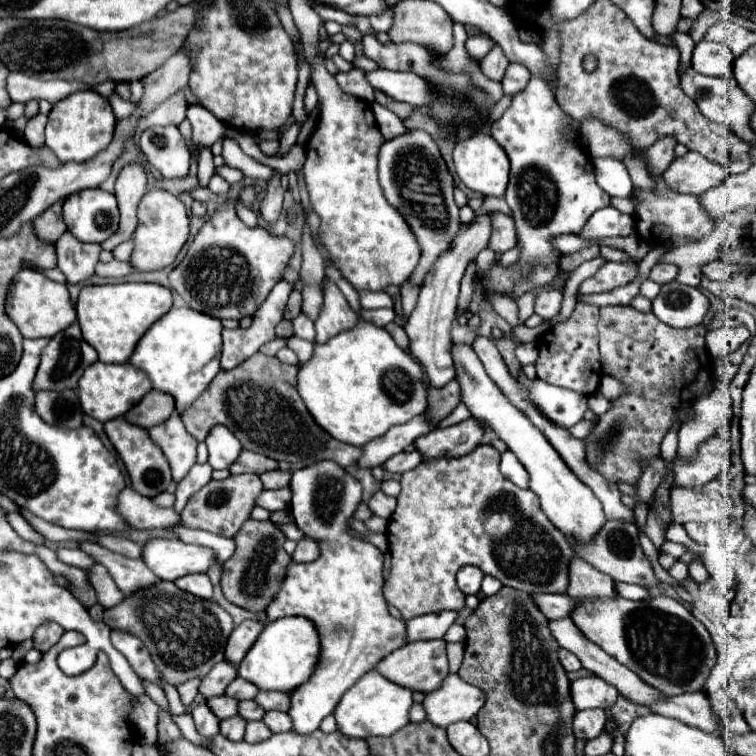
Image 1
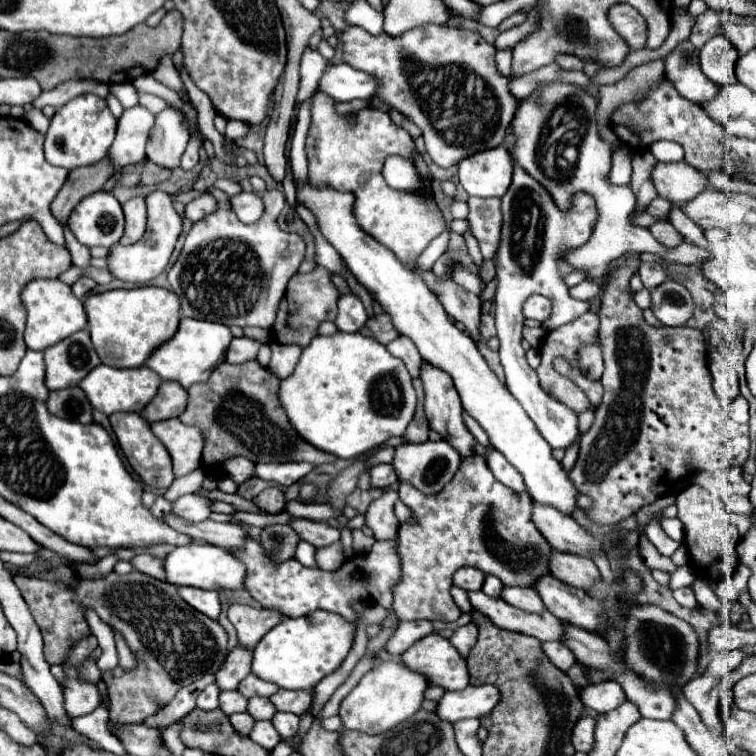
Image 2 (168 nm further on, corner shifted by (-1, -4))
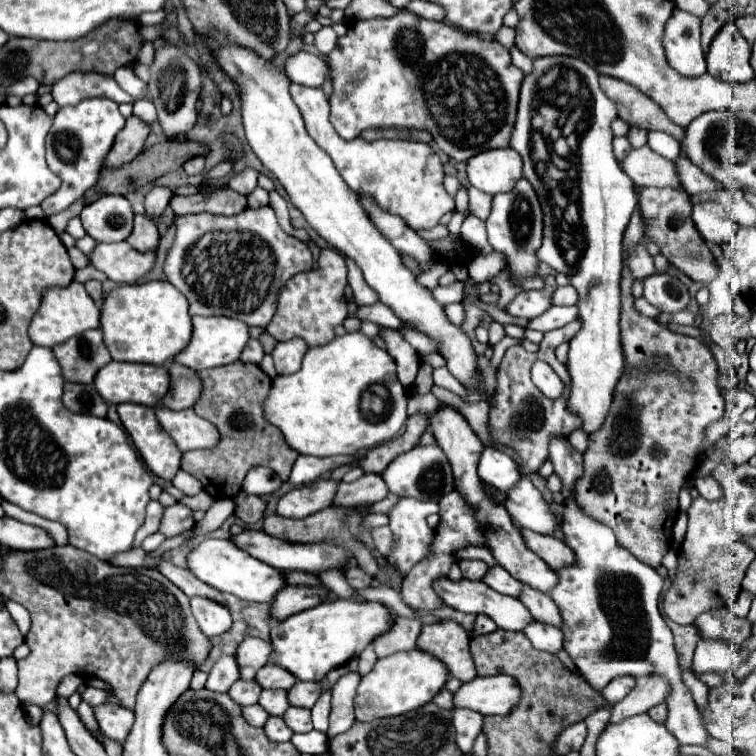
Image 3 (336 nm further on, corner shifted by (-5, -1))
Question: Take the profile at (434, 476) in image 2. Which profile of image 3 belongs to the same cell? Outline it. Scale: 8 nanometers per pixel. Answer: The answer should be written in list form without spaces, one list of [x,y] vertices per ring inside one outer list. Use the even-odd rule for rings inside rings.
[[[415,446],[413,450],[397,456],[383,472],[383,478],[389,486],[389,492],[395,496],[411,496],[417,500],[427,500],[427,502],[439,502],[445,494],[453,490],[453,470],[451,464],[445,456],[445,452],[437,446]]]

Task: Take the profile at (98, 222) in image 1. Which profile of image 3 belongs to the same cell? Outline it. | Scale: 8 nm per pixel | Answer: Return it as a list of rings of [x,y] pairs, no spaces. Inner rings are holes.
[[[105,194],[81,210],[85,232],[97,242],[121,242],[133,230],[133,210],[127,198]]]

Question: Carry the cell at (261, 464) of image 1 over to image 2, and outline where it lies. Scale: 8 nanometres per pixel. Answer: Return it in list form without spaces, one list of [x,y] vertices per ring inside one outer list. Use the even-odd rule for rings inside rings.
[[[267,463],[255,467],[255,477],[281,487],[289,487],[293,483],[301,483],[313,469],[315,465],[309,463]]]

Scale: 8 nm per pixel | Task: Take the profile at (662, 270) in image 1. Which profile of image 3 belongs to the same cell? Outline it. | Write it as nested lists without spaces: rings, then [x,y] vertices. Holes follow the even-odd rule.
[[[637,246],[637,250],[633,250],[633,258],[629,258],[629,268],[633,278],[637,280],[645,280],[657,272],[653,264],[653,256],[647,252],[645,246]]]

